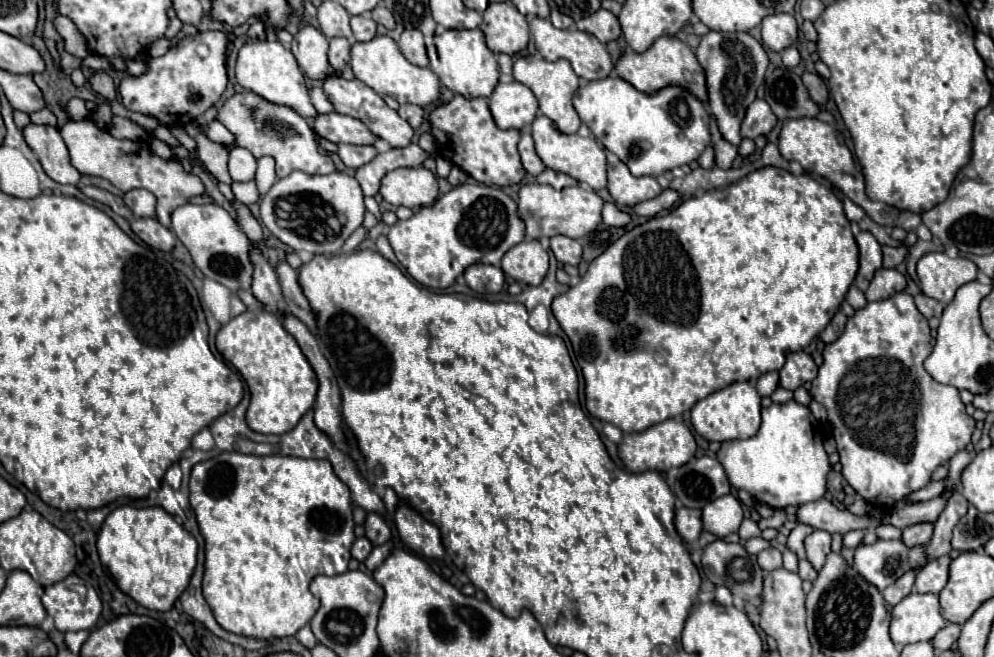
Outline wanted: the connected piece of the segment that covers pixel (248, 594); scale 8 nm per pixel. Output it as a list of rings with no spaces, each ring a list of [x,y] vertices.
[[[221,452],[193,466],[189,502],[205,538],[203,594],[217,622],[233,634],[263,640],[293,636],[309,624],[319,608],[315,606],[315,596],[309,592],[311,580],[317,574],[335,576],[347,572],[349,550],[355,542],[351,492],[325,460]]]

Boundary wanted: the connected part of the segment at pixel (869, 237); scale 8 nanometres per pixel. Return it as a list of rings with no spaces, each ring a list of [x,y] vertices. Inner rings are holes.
[[[859,232],[855,240],[859,246],[859,272],[853,284],[859,290],[867,290],[875,270],[881,268],[881,246],[871,232]]]

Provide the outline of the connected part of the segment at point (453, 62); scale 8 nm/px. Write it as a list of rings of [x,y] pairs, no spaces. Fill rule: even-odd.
[[[479,28],[475,30],[445,30],[435,36],[435,46],[439,54],[439,66],[435,72],[439,74],[441,82],[453,90],[455,94],[461,94],[465,98],[487,98],[491,96],[493,88],[499,82],[499,66],[497,56],[487,48],[485,36]]]

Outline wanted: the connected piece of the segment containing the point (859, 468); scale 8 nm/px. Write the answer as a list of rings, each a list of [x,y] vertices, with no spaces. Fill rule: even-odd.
[[[907,292],[881,302],[867,302],[847,320],[843,334],[825,346],[823,364],[809,390],[811,398],[827,408],[841,456],[843,478],[875,508],[891,508],[911,492],[925,488],[935,468],[941,462],[949,462],[957,450],[963,450],[975,430],[975,420],[967,416],[959,390],[935,382],[923,368],[931,346],[915,342],[931,342],[929,332],[927,318],[917,310],[913,296]]]

